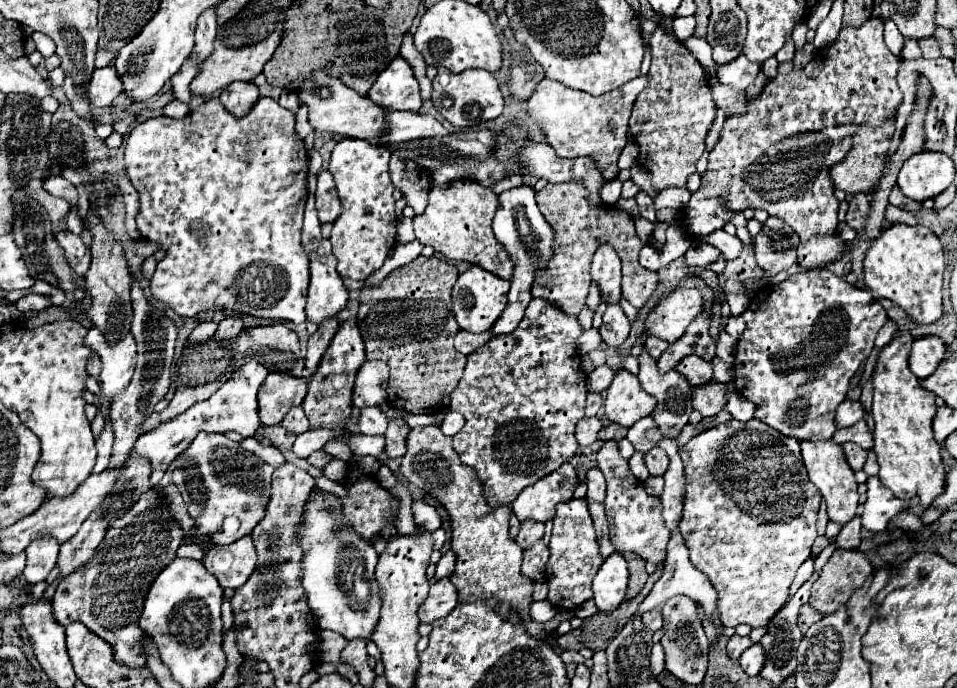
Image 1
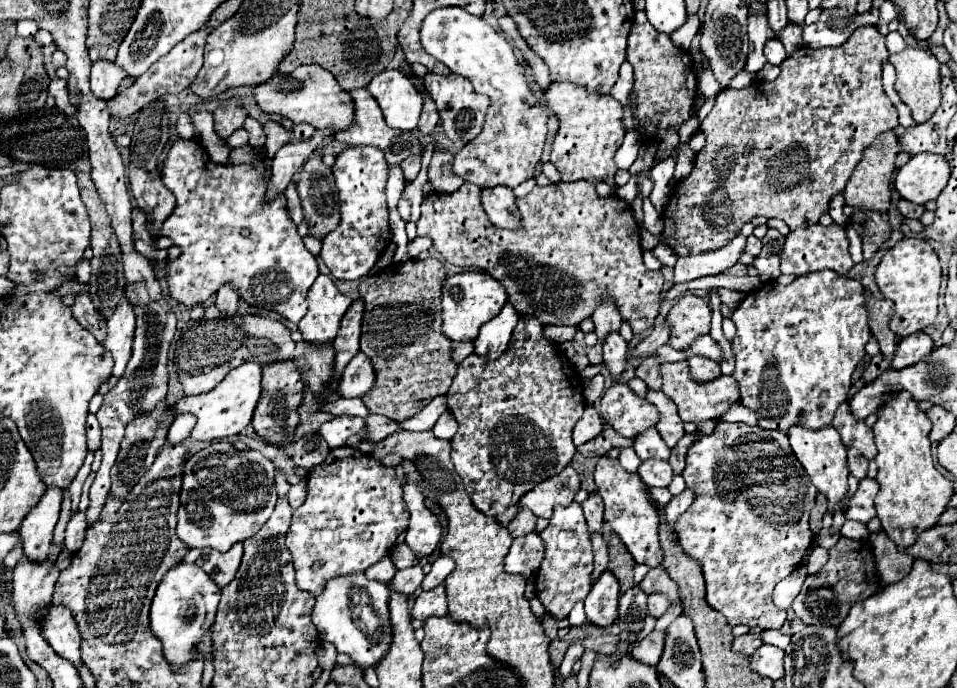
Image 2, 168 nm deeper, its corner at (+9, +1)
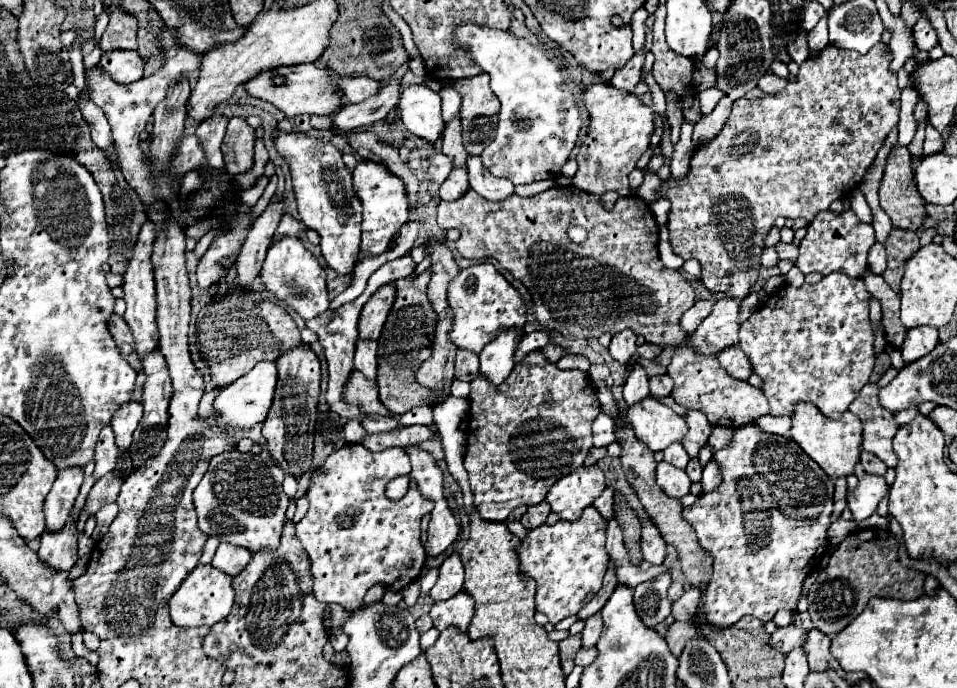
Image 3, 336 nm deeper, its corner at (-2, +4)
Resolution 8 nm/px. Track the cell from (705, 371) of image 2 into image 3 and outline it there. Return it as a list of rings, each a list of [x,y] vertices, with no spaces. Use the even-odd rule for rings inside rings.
[[[729,347],[727,351],[721,351],[717,355],[717,359],[719,359],[719,365],[729,375],[733,375],[735,379],[745,379],[747,381],[751,377],[751,373],[753,373],[749,357],[739,347]]]

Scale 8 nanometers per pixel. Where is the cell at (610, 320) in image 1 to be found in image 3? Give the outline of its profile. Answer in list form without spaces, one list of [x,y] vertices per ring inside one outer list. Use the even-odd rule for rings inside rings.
[[[631,365],[629,379],[623,385],[623,397],[625,397],[625,403],[629,407],[649,397],[649,377],[647,377],[645,369],[641,369],[637,365]]]

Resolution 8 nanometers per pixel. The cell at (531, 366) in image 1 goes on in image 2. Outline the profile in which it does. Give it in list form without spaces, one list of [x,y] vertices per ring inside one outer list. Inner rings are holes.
[[[522,316],[522,318],[518,320],[518,324],[516,324],[512,336],[514,336],[514,342],[510,344],[510,350],[508,350],[506,354],[502,354],[500,358],[496,358],[496,360],[492,360],[492,358],[488,358],[488,356],[480,358],[480,354],[470,354],[470,356],[466,356],[466,358],[458,364],[458,374],[454,376],[452,386],[450,386],[448,394],[446,394],[446,398],[448,398],[448,410],[454,414],[454,418],[456,418],[458,424],[460,424],[458,432],[456,432],[454,438],[450,440],[450,442],[452,442],[450,458],[452,458],[452,462],[454,462],[456,472],[460,474],[460,478],[462,478],[462,482],[464,482],[464,486],[466,486],[466,492],[470,494],[474,506],[476,506],[480,512],[484,512],[486,516],[498,516],[498,514],[502,514],[508,506],[516,504],[516,502],[520,500],[520,496],[524,496],[528,490],[532,490],[538,482],[542,482],[542,480],[546,480],[546,478],[552,478],[554,474],[562,472],[562,470],[570,464],[570,460],[572,460],[572,456],[574,456],[574,452],[576,452],[576,448],[574,448],[574,444],[572,444],[572,428],[574,428],[574,424],[580,420],[580,414],[582,414],[582,410],[584,410],[584,394],[582,394],[580,380],[574,376],[574,372],[572,372],[570,362],[566,360],[566,356],[562,356],[562,354],[556,350],[556,344],[544,336],[544,326],[540,324],[540,320],[538,320],[536,316]]]

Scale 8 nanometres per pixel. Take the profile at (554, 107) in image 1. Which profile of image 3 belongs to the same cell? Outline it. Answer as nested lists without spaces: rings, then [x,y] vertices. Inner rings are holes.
[[[613,85],[589,87],[585,91],[585,107],[591,113],[591,125],[585,145],[577,155],[579,171],[573,177],[573,185],[595,195],[617,191],[621,197],[627,197],[631,191],[627,177],[635,169],[639,157],[647,151],[655,131],[655,111],[647,107],[637,95],[615,89]]]

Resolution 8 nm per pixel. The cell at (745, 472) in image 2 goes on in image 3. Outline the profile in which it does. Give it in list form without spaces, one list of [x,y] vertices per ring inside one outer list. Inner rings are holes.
[[[755,423],[735,429],[731,445],[715,451],[713,459],[723,473],[721,485],[701,495],[695,505],[683,509],[683,519],[695,529],[701,549],[713,559],[713,573],[697,617],[713,629],[731,627],[745,615],[767,623],[781,607],[795,609],[803,581],[819,567],[825,555],[827,527],[833,513],[833,479],[791,437],[765,433]]]

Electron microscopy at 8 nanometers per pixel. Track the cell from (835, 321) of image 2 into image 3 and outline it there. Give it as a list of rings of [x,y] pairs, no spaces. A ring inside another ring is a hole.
[[[831,273],[815,285],[783,285],[741,325],[739,347],[749,355],[753,371],[763,379],[763,393],[771,405],[771,415],[791,415],[797,401],[811,401],[829,419],[841,419],[855,395],[867,385],[873,373],[873,327],[869,321],[869,291],[863,279]]]

